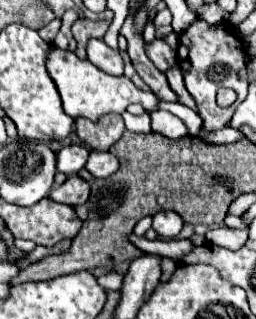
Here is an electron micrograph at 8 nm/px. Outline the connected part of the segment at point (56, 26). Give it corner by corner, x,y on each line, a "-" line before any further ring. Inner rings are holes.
56,18
56,20
52,20
48,26
44,26
38,34
42,36
42,40
44,40
44,42
52,44
52,42
54,42
54,36
58,34
58,30
60,30
60,20

